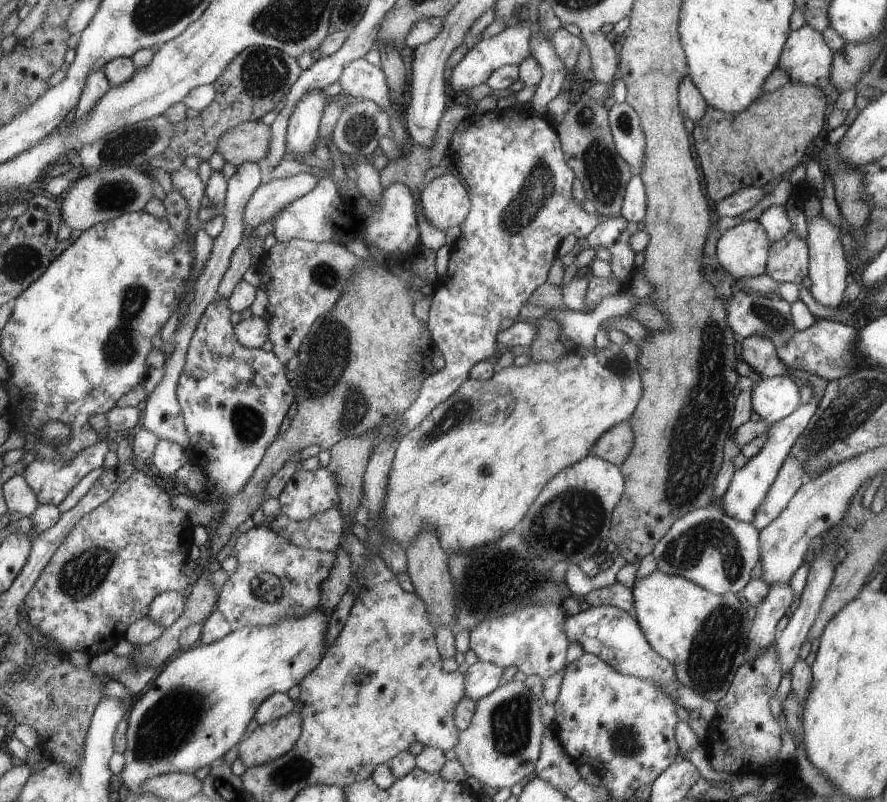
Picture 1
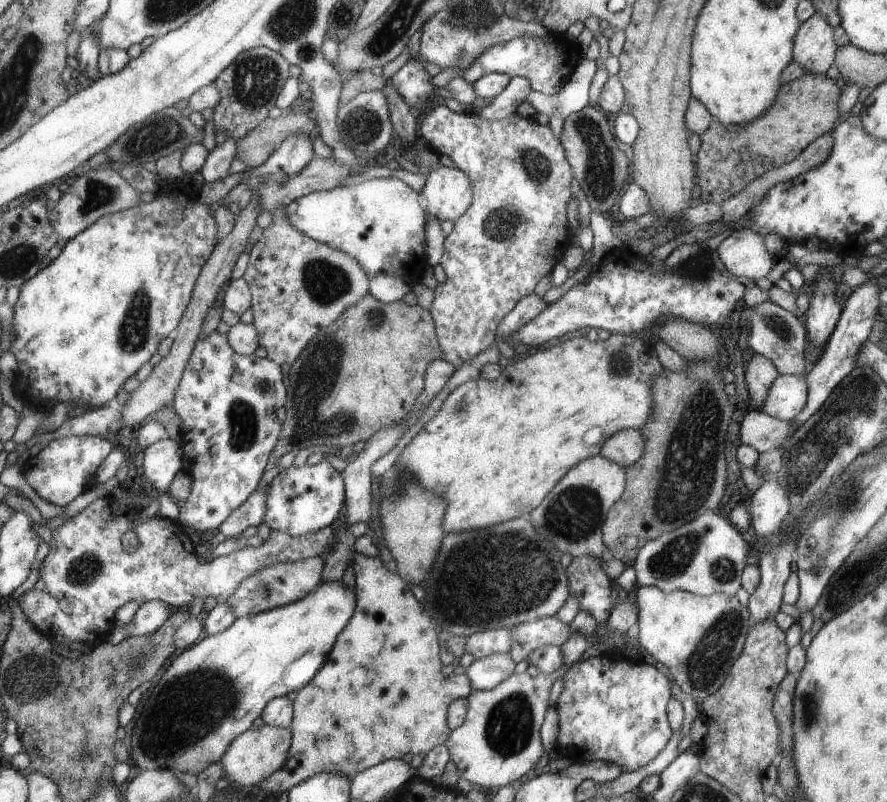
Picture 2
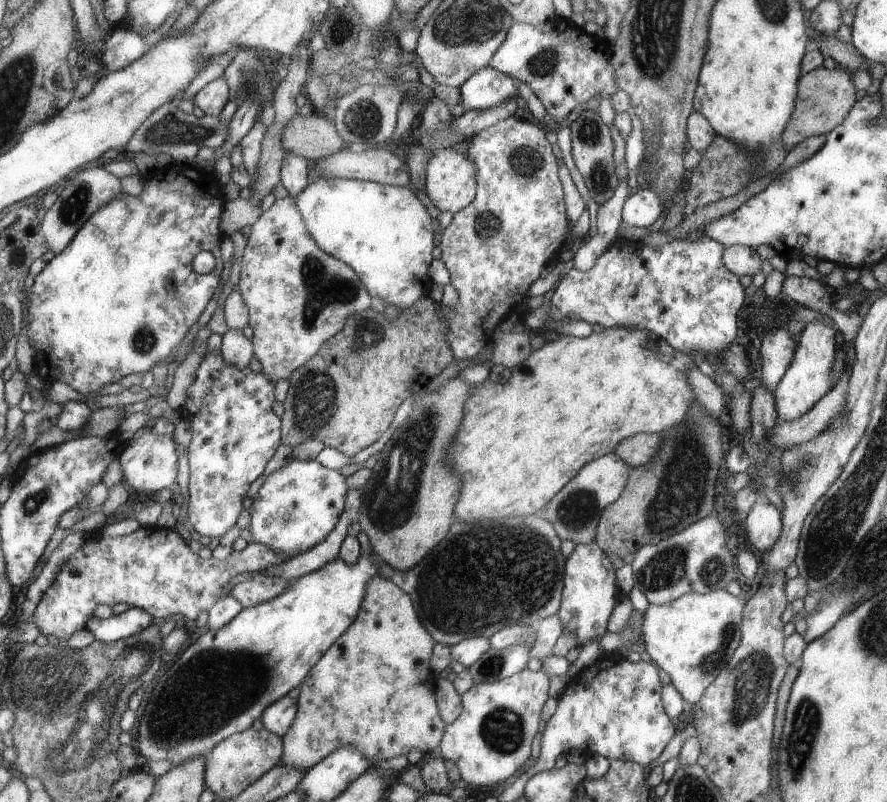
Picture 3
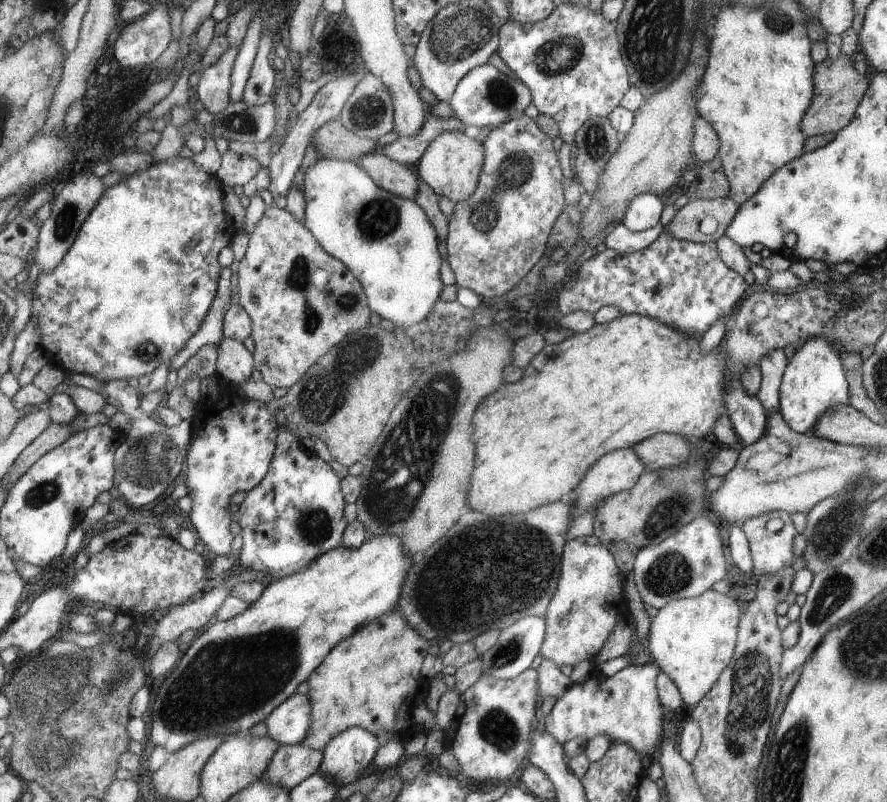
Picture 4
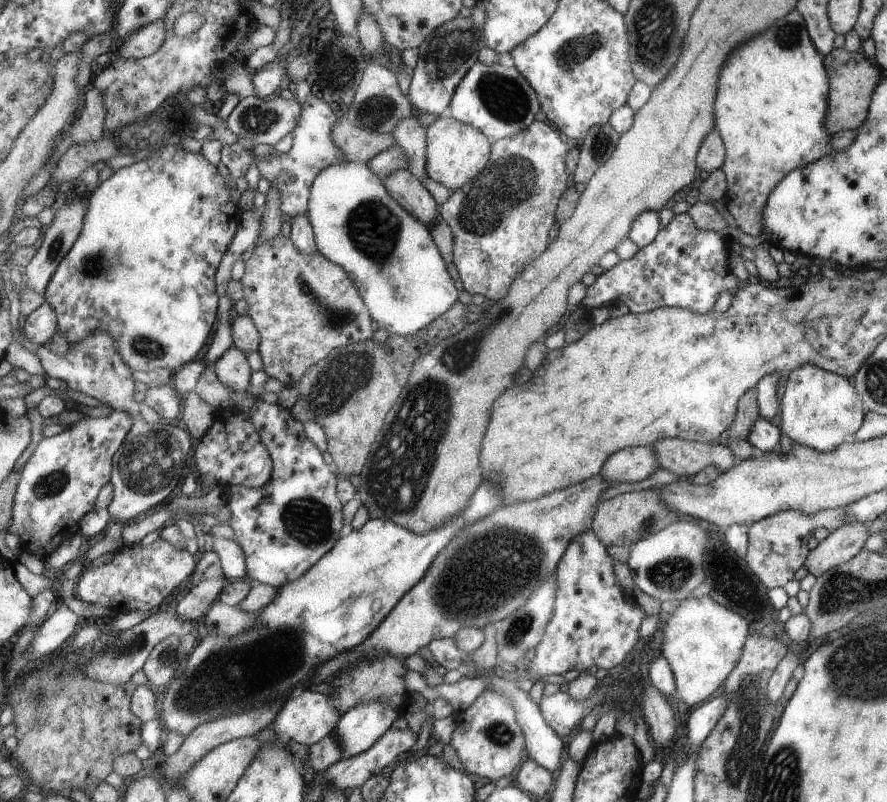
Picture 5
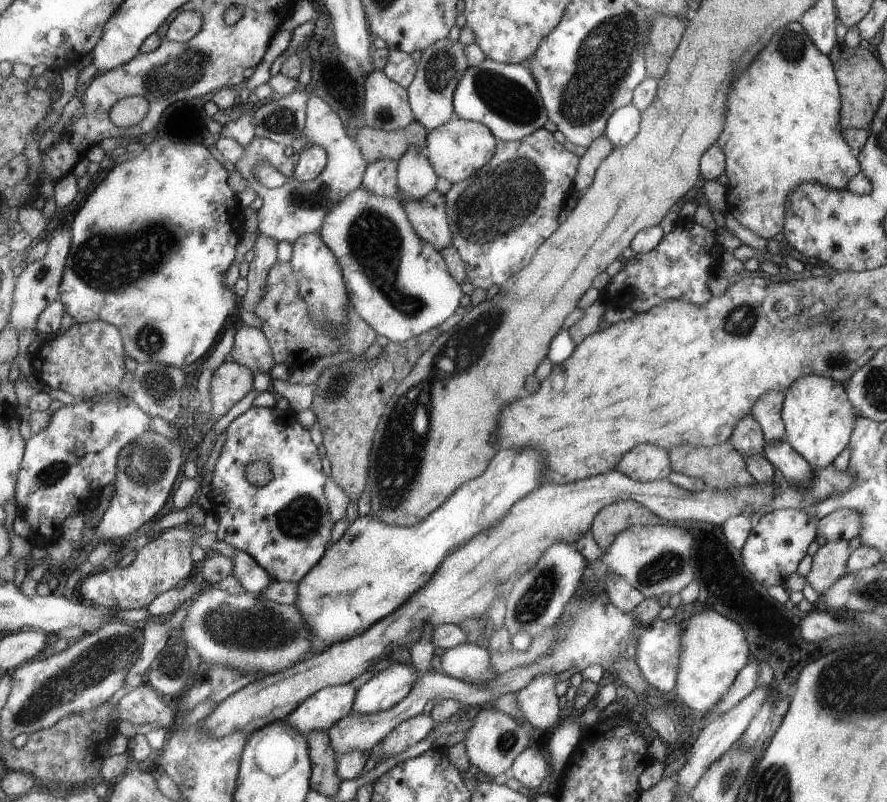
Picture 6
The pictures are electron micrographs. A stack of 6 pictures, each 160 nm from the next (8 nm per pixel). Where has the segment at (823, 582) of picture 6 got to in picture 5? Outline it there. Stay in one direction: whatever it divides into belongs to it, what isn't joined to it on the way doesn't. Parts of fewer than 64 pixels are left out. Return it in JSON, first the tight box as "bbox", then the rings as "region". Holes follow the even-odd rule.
{"bbox":[804,523,871,578],"region":[[[843,523],[830,531],[815,548],[807,551],[804,565],[808,572],[817,578],[828,568],[853,558],[871,534],[868,526],[869,523]]]}

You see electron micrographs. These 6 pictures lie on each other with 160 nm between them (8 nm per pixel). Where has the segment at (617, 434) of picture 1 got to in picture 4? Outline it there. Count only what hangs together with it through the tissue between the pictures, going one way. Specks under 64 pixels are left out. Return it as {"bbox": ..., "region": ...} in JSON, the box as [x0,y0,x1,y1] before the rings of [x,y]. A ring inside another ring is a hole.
{"bbox":[630,433,688,472],"region":[[[655,433],[630,448],[643,463],[644,472],[681,464],[688,456],[688,438],[673,433]]]}

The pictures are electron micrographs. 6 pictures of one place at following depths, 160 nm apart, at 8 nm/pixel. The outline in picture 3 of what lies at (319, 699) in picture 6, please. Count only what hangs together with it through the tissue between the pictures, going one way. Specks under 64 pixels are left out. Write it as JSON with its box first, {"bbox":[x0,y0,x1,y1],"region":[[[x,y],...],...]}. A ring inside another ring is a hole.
{"bbox":[260,694,296,738],"region":[[[285,694],[267,706],[264,712],[260,714],[260,719],[268,731],[283,738],[295,716],[296,700]]]}

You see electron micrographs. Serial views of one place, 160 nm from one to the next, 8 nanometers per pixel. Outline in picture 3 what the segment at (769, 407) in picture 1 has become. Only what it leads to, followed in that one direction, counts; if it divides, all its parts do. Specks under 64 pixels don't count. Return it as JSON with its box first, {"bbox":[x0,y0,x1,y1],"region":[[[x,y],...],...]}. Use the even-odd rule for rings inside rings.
{"bbox":[772,320,835,422],"region":[[[814,320],[804,324],[797,336],[797,346],[791,365],[772,392],[776,405],[777,422],[789,422],[804,415],[833,388],[832,364],[835,361],[835,328],[829,322]]]}

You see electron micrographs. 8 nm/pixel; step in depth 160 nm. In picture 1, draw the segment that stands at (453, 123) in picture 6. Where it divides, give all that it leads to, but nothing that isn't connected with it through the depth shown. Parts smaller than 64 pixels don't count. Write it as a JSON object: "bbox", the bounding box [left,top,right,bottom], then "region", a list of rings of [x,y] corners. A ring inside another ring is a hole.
{"bbox":[420,175,470,234],"region":[[[449,175],[435,177],[420,192],[424,220],[443,234],[451,226],[460,226],[467,217],[470,194],[457,178]]]}

